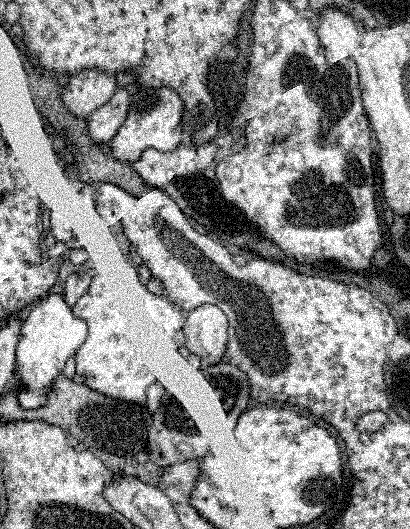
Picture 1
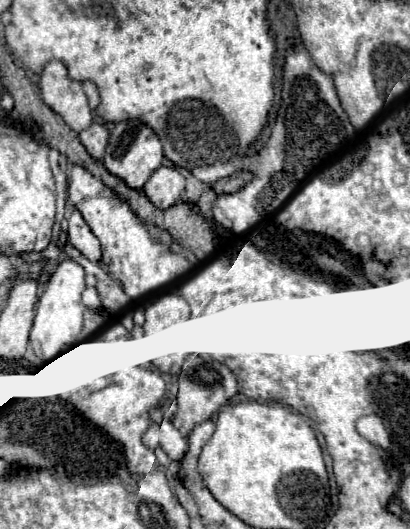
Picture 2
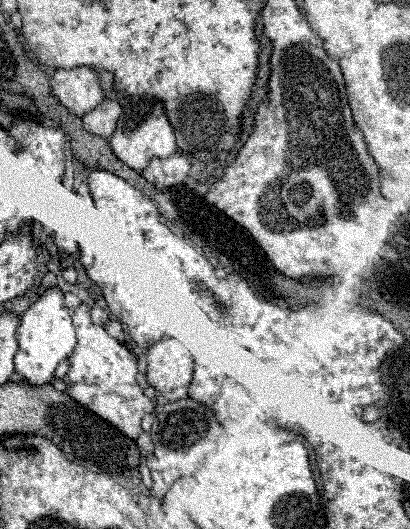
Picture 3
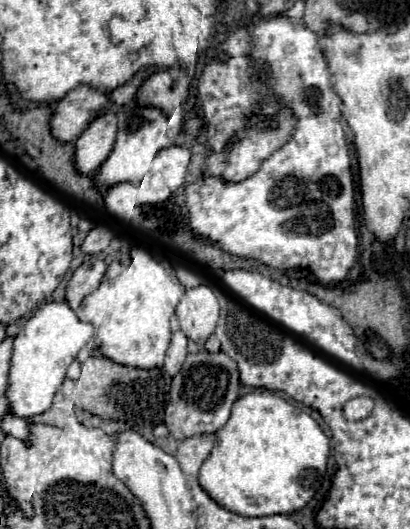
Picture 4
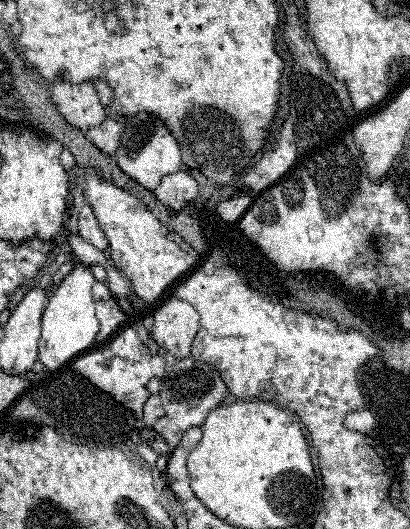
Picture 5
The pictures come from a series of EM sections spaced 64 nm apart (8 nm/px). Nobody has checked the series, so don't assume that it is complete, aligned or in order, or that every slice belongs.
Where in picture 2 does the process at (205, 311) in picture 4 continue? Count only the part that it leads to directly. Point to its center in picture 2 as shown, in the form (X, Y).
(164, 320)

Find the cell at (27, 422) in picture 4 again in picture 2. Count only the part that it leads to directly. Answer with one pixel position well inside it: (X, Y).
(59, 318)

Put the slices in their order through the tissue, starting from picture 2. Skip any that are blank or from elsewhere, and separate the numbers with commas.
2, 5, 3, 1, 4

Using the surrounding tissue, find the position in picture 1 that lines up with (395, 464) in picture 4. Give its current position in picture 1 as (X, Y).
(409, 474)

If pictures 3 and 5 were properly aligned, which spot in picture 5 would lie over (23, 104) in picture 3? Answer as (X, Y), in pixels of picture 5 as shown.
(25, 121)

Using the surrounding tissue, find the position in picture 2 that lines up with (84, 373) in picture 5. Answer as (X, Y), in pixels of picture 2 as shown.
(78, 406)

